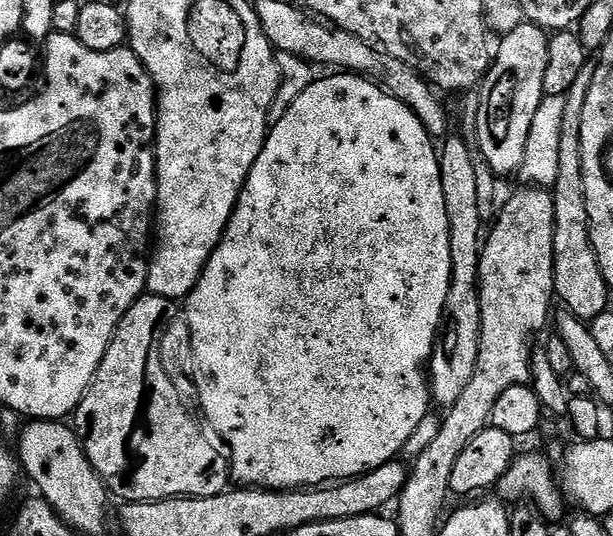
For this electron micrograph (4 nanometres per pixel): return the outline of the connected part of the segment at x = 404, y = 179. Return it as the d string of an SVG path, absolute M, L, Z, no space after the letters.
M338 71L333 74L335 77L319 76L296 98L296 103L284 111L284 119L273 122L269 126L266 134L266 142L244 183L244 187L238 196L236 207L230 216L228 227L196 287L185 298L186 305L186 325L190 328L190 349L194 352L194 385L198 388L198 401L202 404L202 409L206 412L205 420L210 420L209 428L215 434L226 440L225 448L230 456L230 471L233 480L242 487L253 487L255 489L308 489L311 487L325 487L331 483L340 481L351 481L353 477L363 477L365 473L371 473L376 467L384 463L395 460L399 456L398 452L405 447L409 441L415 440L414 432L432 409L432 394L430 392L430 382L428 380L427 366L430 364L430 357L434 354L434 342L438 339L438 334L442 327L442 322L446 316L446 304L448 303L448 287L452 283L452 243L450 242L450 228L448 227L448 207L444 207L444 187L440 187L440 167L438 166L439 150L432 140L426 128L416 119L414 112L400 99L396 99L392 94L387 93L381 85L375 85L369 77L357 73L347 73Z

